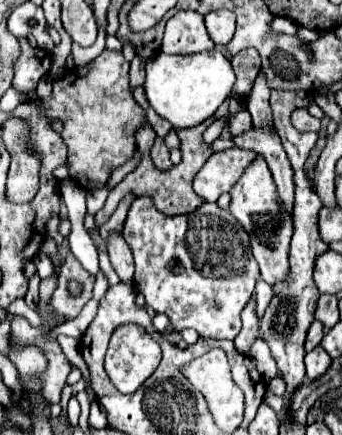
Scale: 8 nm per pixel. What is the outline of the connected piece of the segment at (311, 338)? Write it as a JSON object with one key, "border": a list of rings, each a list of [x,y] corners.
{"border":[[[313,321],[313,323],[311,323],[311,327],[309,327],[309,333],[307,333],[305,351],[313,351],[313,349],[315,349],[315,347],[321,343],[323,335],[325,335],[325,329],[323,329],[323,325],[321,325],[319,321]]]}

